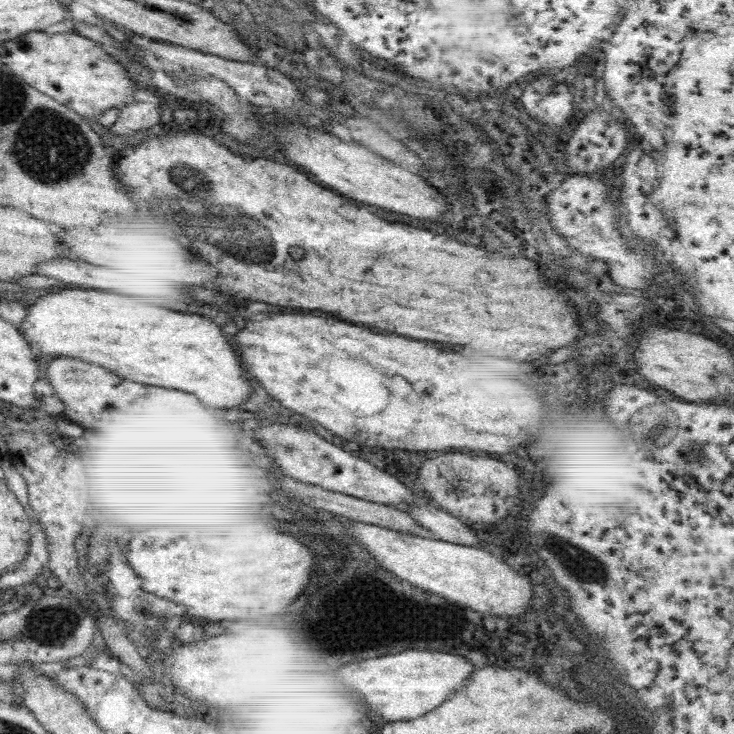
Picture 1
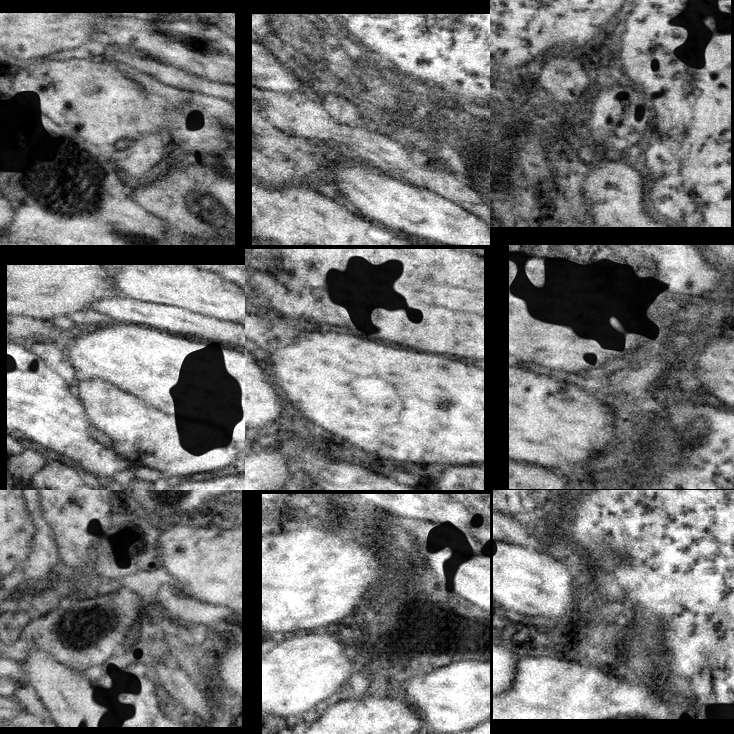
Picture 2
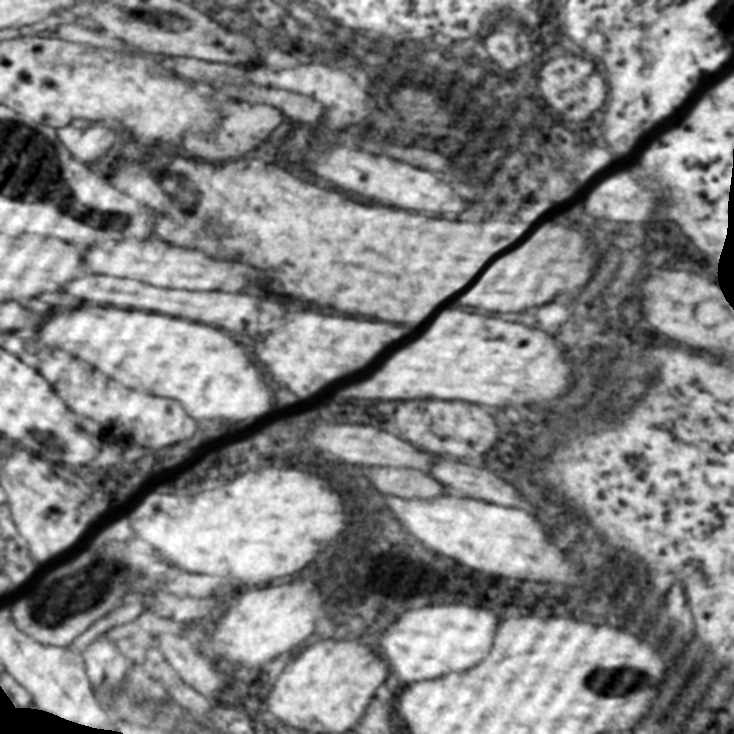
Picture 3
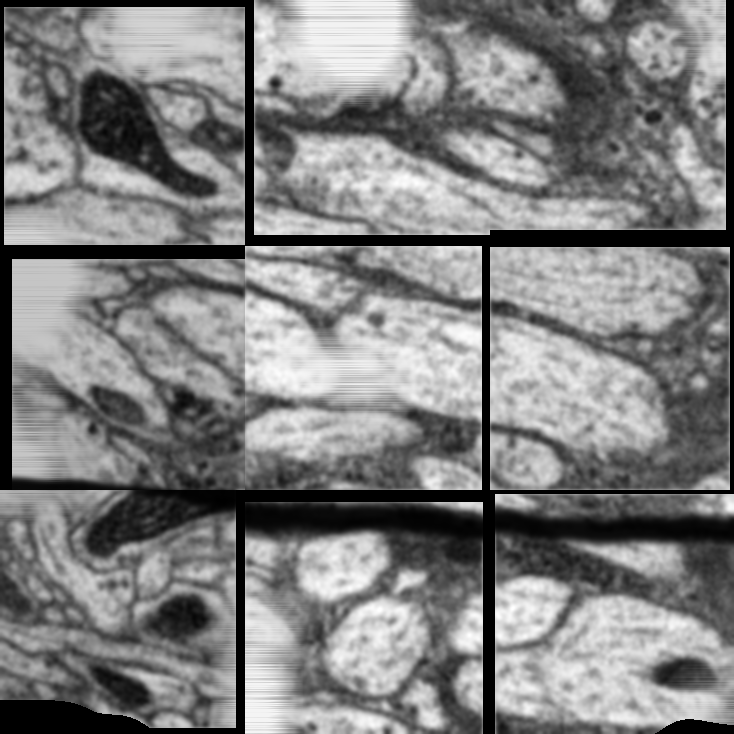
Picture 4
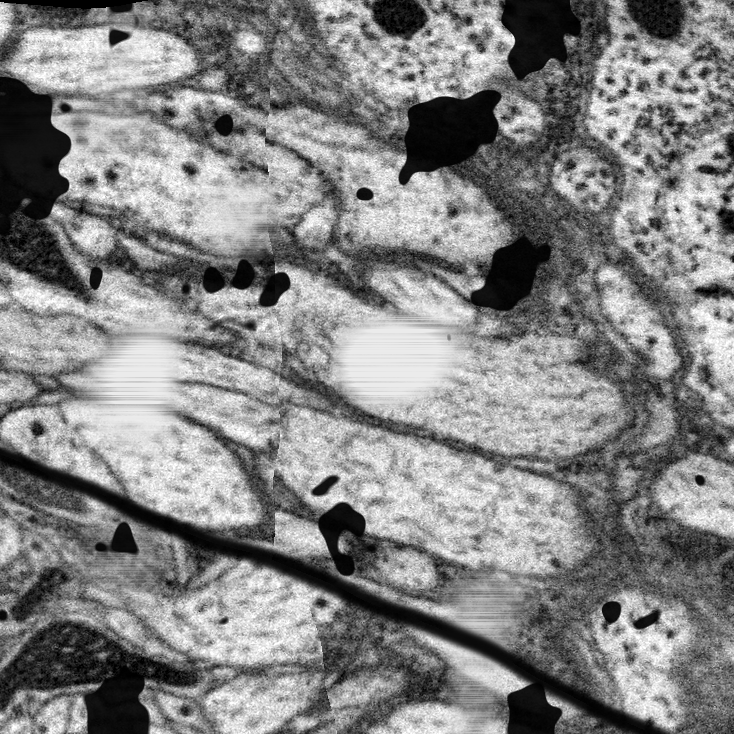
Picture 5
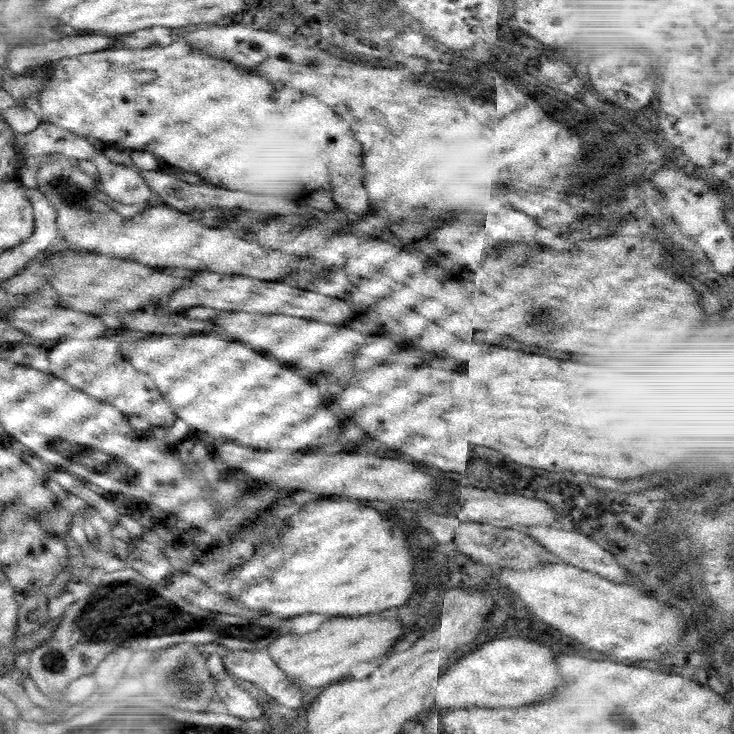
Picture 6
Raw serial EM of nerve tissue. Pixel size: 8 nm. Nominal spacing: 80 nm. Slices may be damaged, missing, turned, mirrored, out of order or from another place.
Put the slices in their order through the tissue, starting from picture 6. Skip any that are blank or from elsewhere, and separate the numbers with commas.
6, 5, 4, 3, 2, 1

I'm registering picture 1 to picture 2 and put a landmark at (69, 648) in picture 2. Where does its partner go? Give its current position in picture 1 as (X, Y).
(47, 643)

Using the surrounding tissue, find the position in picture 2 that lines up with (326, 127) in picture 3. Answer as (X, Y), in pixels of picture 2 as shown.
(389, 168)

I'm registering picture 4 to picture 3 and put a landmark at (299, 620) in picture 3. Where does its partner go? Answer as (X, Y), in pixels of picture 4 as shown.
(349, 574)

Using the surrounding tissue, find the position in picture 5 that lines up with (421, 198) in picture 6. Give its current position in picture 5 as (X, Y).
(381, 248)

